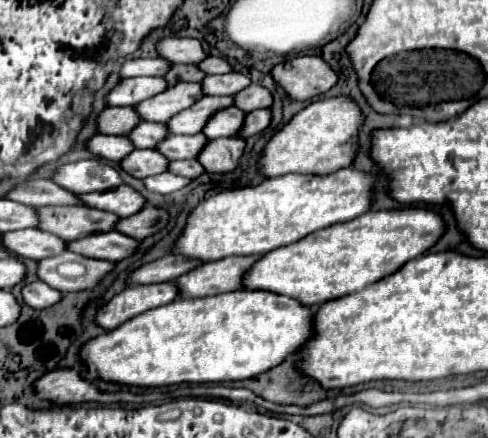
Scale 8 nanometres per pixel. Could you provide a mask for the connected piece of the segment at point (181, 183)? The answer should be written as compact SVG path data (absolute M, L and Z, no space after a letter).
M161 173L157 177L149 177L143 181L145 187L153 193L161 193L161 195L167 195L167 193L175 193L183 187L187 187L191 183L191 179L187 177L179 177L179 175L173 175L173 173Z

